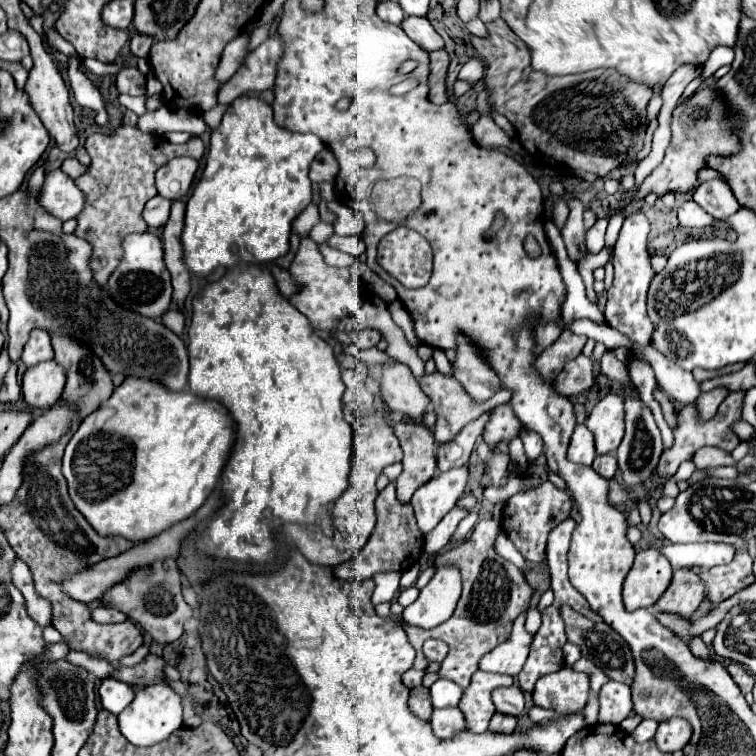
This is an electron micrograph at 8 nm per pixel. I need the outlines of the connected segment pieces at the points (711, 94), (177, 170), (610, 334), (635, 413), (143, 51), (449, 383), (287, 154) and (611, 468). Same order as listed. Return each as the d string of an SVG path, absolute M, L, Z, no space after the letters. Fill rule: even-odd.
M701 88L691 98L687 98L681 106L673 112L673 136L671 144L665 152L663 162L643 180L643 184L637 188L633 200L643 200L649 192L663 196L667 192L689 192L697 186L697 170L703 168L703 158L709 154L721 154L729 156L739 150L739 142L735 140L735 134L731 126L727 124L727 110L721 102L721 96L715 92L715 88Z
M179 156L169 160L157 170L157 192L169 200L179 200L187 196L191 182L197 172L197 160L189 156Z
M577 320L575 326L565 326L561 322L561 328L567 328L569 332L575 332L575 334L587 334L589 338L593 338L596 342L603 343L609 350L614 350L617 346L629 346L627 336L623 338L623 334L615 332L607 324L597 324L593 320ZM577 324L579 324L579 328L577 328Z
M633 398L625 400L625 426L627 426L625 438L617 450L617 460L619 460L623 486L631 490L633 486L643 484L647 478L653 476L659 456L663 452L663 442L661 442L661 432L653 420L651 410L641 400L633 400Z
M135 34L135 36L131 38L131 52L133 52L137 58L147 58L147 56L149 56L149 50L151 50L151 44L153 44L153 38L151 38L151 36Z
M439 372L435 374L425 374L421 380L421 390L431 398L431 404L435 408L435 414L437 414L437 424L433 428L433 436L435 436L435 442L437 446L445 446L449 444L463 428L465 424L469 424L471 420L477 420L483 412L487 412L489 408L495 408L499 404L505 404L509 402L511 398L511 392L509 390L499 390L495 396L491 396L491 400L487 400L485 404L475 404L475 400L471 400L471 396L467 396L467 392L463 392L461 384L455 380L455 378L447 378Z
M237 98L233 100L231 108L225 112L221 126L217 130L211 132L211 146L209 146L209 154L207 154L207 162L205 162L205 170L199 178L199 182L195 184L191 198L187 200L187 212L185 212L185 228L181 234L181 244L183 244L183 262L187 266L187 270L193 276L209 276L217 266L225 266L231 268L235 264L261 264L261 262L271 262L277 260L281 256L285 256L289 252L289 234L291 234L291 222L293 218L311 202L311 180L309 180L309 164L311 160L323 150L323 142L315 136L315 134L299 134L299 132L291 132L283 126L279 126L273 120L273 110L271 106L267 106L263 100L257 98Z
M611 454L597 456L595 462L593 462L593 470L595 470L599 476L611 480L611 478L615 476L615 472L617 472L617 460L615 460L615 456L611 456Z

